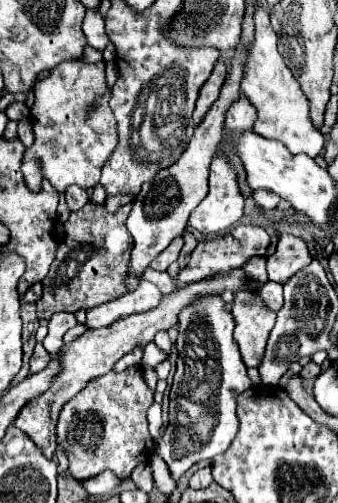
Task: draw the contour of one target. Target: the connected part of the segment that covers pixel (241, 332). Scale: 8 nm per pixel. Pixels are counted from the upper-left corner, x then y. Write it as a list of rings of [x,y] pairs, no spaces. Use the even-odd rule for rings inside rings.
[[[241,291],[233,301],[235,341],[241,349],[247,367],[257,367],[261,353],[265,353],[265,341],[275,325],[275,313],[265,309],[265,303],[255,291]]]

